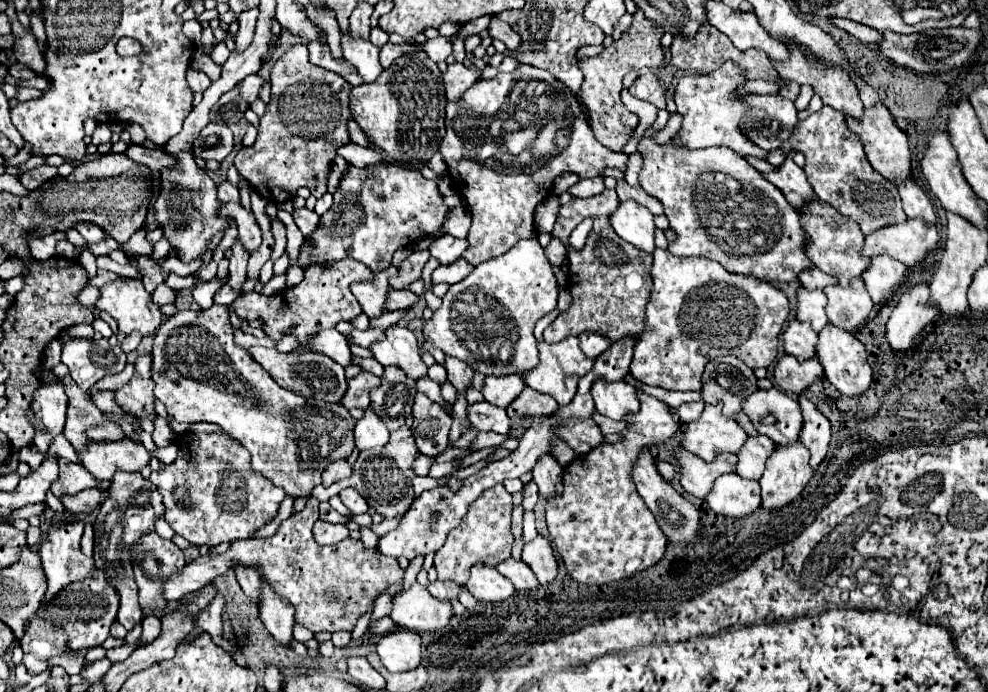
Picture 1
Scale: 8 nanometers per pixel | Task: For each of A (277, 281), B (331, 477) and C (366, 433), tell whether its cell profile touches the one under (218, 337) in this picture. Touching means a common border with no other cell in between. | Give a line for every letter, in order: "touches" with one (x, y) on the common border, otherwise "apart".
A: apart
B: touches (328, 464)
C: touches (353, 434)

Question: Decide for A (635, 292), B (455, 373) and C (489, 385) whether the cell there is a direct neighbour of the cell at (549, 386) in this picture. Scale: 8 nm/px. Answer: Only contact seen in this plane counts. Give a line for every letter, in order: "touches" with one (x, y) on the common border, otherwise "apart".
A: touches (560, 340)
B: apart
C: touches (523, 378)

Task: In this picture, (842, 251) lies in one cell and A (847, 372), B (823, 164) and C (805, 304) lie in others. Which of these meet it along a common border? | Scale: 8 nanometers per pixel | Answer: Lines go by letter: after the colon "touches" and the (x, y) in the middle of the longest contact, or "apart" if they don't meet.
A: apart
B: touches (841, 213)
C: apart

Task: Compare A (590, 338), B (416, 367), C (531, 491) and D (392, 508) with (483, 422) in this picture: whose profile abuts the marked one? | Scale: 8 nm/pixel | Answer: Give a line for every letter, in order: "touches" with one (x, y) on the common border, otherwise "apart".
A: apart
B: apart
C: apart
D: apart

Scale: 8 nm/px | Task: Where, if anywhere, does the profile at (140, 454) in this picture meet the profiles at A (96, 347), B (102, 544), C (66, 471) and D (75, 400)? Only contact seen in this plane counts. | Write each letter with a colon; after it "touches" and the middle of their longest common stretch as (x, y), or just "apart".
A: apart
B: touches (124, 470)
C: touches (88, 470)
D: touches (85, 446)

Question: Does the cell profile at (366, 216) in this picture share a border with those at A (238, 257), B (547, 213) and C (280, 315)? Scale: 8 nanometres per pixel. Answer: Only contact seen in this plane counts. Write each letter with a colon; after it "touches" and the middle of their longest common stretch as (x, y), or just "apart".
A: apart
B: apart
C: touches (340, 260)

